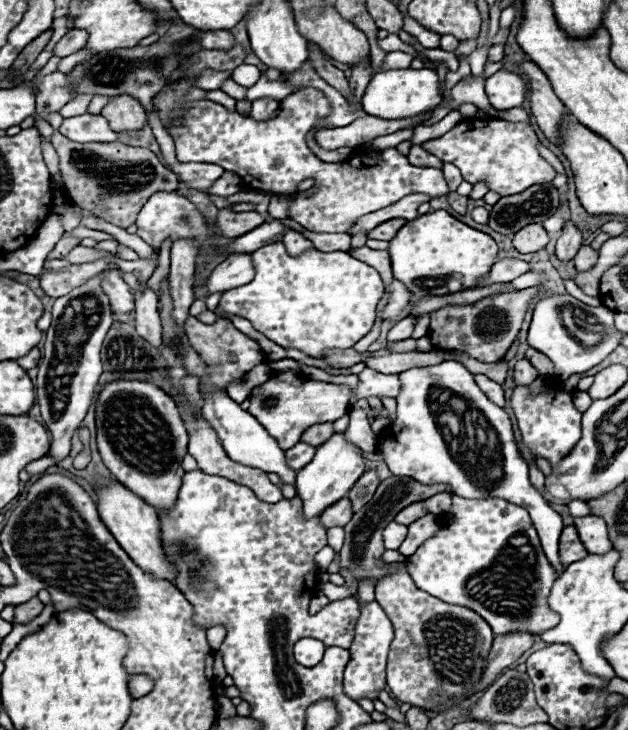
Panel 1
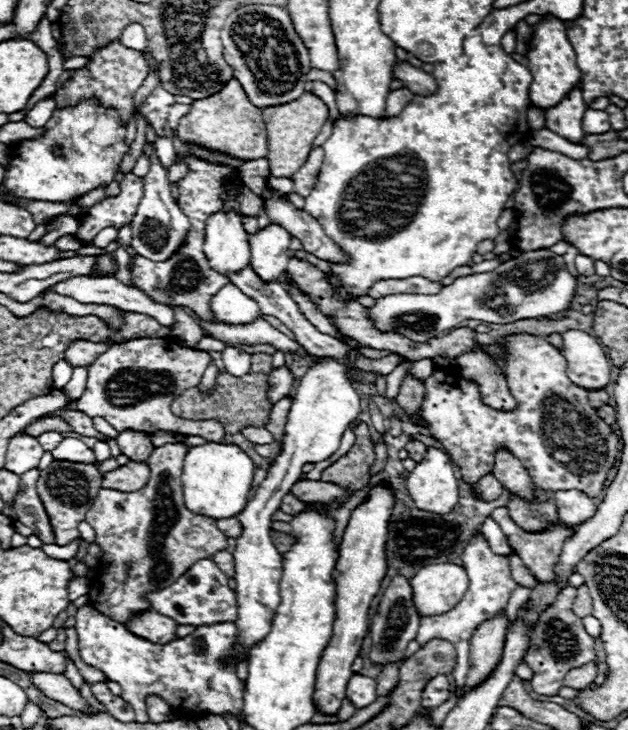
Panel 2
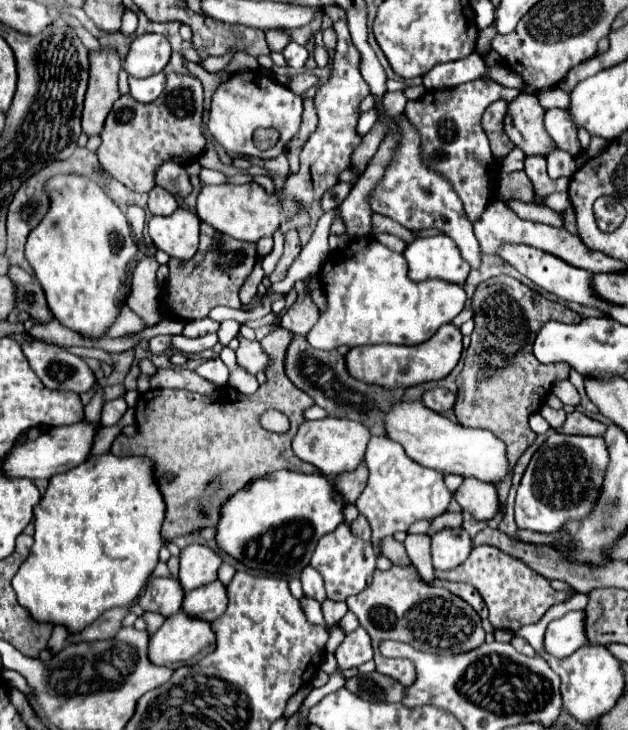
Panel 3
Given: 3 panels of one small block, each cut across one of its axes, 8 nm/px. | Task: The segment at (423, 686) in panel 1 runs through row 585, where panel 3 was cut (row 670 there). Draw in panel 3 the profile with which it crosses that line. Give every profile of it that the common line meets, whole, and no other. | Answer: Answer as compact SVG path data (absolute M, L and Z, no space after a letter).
M394 564L390 570L382 572L376 570L372 584L346 600L348 610L356 614L360 620L360 626L368 632L372 638L374 648L374 662L376 670L380 674L392 676L394 680L402 682L404 686L410 686L414 682L414 666L412 662L404 658L384 658L378 650L378 644L386 638L408 642L414 648L434 652L434 654L454 654L454 652L468 652L478 648L484 642L484 630L480 624L480 616L464 602L460 596L426 584L416 566L400 566Z

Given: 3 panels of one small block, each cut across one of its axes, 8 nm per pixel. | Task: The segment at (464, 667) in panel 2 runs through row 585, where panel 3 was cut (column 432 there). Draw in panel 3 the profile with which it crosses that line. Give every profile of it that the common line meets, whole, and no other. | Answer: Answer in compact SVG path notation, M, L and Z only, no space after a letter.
M372 436L364 462L370 470L370 478L364 492L356 500L356 508L372 526L374 546L378 546L384 536L406 532L410 524L436 518L448 510L452 494L444 486L442 472L416 464L410 456L406 456L404 448L398 442L386 436Z

